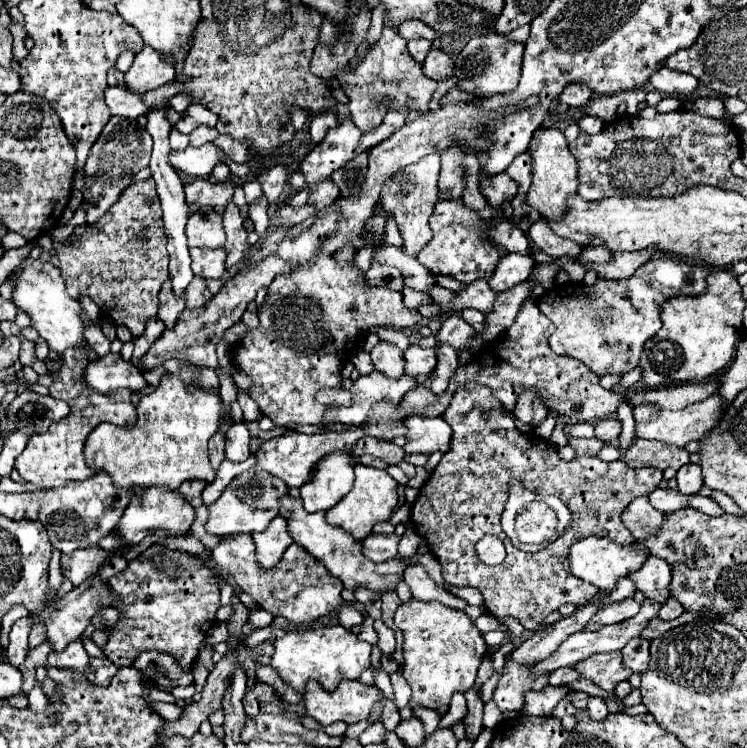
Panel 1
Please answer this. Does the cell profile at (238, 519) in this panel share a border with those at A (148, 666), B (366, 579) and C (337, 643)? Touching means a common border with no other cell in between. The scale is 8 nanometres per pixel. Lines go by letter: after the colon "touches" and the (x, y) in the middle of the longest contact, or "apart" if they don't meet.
A: apart
B: touches (278, 502)
C: apart

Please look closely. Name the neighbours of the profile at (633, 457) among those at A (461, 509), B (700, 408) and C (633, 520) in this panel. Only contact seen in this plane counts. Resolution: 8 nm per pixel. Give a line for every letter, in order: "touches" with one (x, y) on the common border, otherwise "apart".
A: touches (639, 467)
B: touches (660, 441)
C: apart

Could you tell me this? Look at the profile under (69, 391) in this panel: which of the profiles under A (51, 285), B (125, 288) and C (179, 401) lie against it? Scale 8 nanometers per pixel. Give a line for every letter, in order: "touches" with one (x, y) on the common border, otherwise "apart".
A: touches (71, 348)
B: apart
C: touches (85, 442)

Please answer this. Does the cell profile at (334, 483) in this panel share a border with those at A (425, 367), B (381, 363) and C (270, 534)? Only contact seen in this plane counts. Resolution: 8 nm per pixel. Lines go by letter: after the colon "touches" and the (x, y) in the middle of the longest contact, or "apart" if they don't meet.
A: apart
B: apart
C: apart

